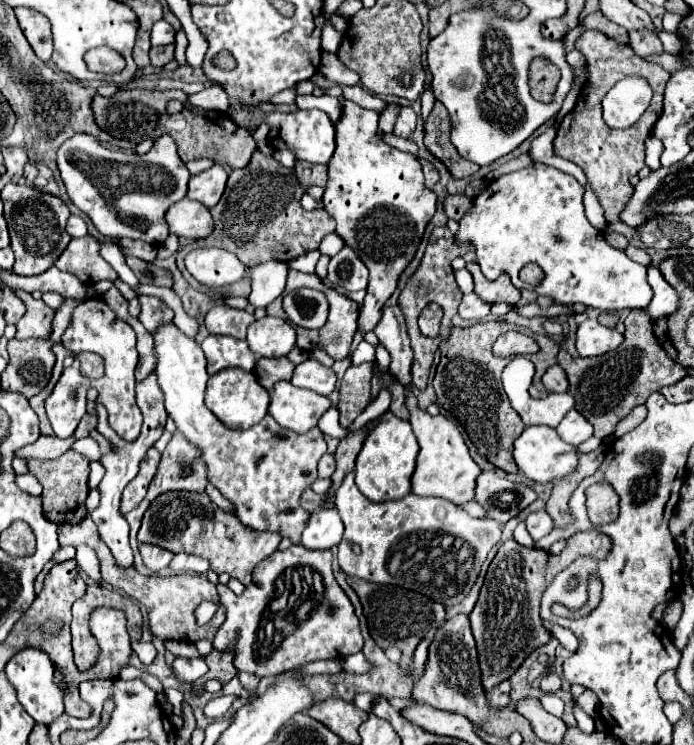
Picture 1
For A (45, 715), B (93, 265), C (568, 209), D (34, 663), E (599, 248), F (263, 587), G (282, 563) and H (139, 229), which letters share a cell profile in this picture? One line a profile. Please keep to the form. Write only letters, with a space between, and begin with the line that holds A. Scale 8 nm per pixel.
A D
B
C E
F G
H

